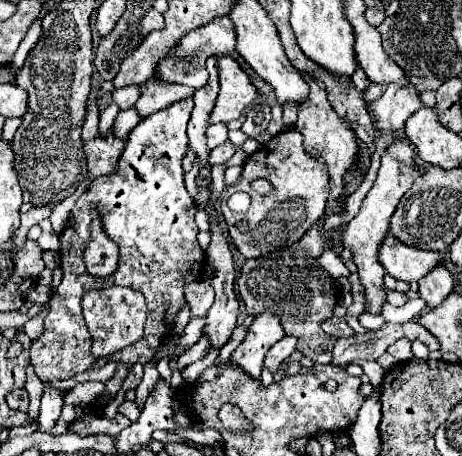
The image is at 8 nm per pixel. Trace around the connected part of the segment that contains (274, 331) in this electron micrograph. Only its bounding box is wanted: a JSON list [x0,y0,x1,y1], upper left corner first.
[229,312,283,380]

